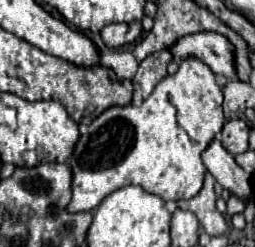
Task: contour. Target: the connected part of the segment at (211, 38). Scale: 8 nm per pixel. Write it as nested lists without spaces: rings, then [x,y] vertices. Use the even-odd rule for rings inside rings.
[[[199,32],[189,34],[177,40],[169,52],[175,60],[179,58],[197,58],[207,64],[217,76],[233,76],[233,48],[229,48],[229,40],[225,36],[217,36],[215,32]]]

